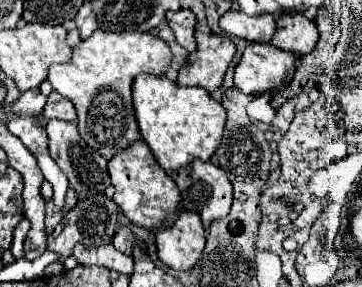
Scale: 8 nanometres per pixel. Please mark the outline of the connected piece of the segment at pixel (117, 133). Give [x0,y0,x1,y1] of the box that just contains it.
[48,29,170,159]

